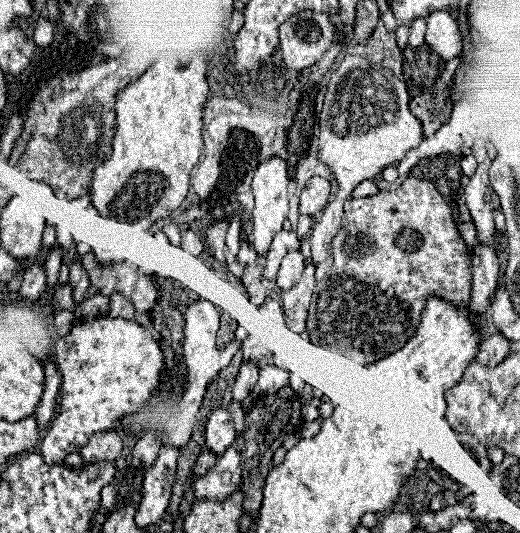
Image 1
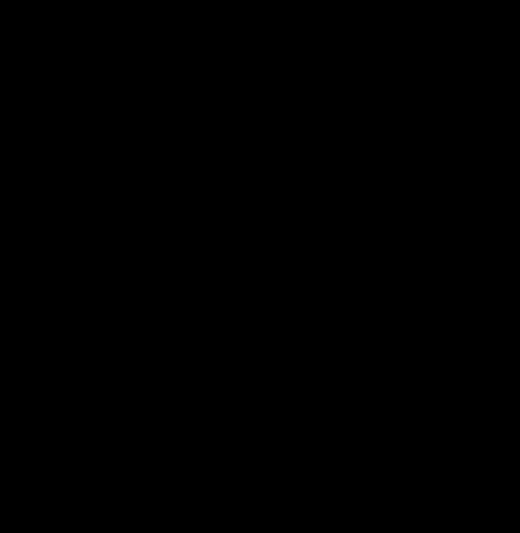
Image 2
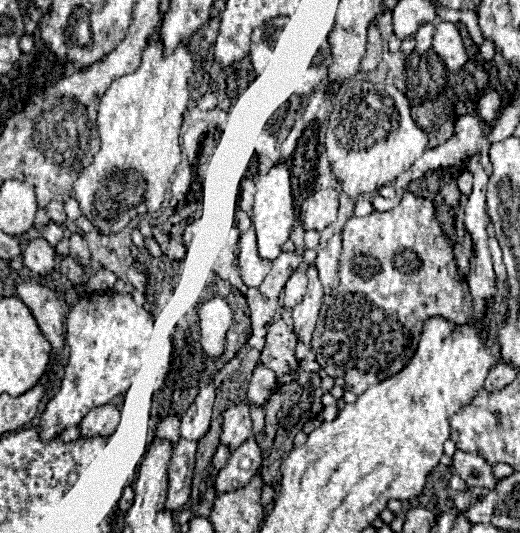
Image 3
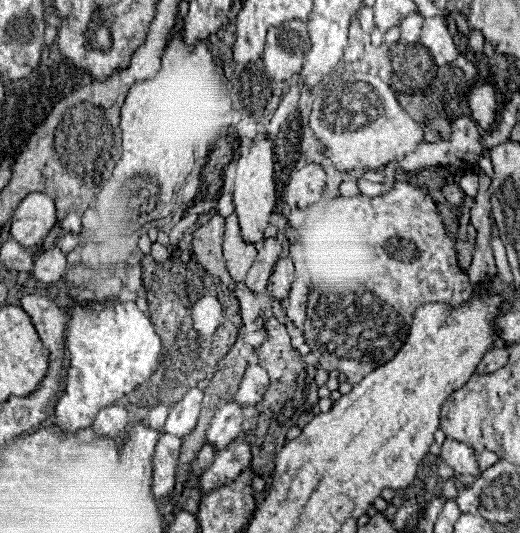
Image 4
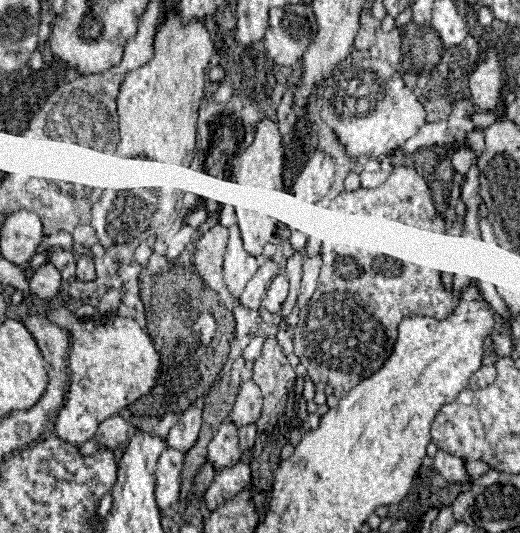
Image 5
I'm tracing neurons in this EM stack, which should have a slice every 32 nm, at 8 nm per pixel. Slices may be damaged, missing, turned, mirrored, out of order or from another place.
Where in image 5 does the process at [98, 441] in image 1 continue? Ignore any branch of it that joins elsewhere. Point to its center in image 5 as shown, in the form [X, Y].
[114, 430]

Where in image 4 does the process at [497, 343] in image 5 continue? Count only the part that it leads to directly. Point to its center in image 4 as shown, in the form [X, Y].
[517, 212]

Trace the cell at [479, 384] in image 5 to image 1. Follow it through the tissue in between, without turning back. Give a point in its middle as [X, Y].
[493, 350]

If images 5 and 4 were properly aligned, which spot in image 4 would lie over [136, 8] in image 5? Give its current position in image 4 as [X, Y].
[144, 19]

